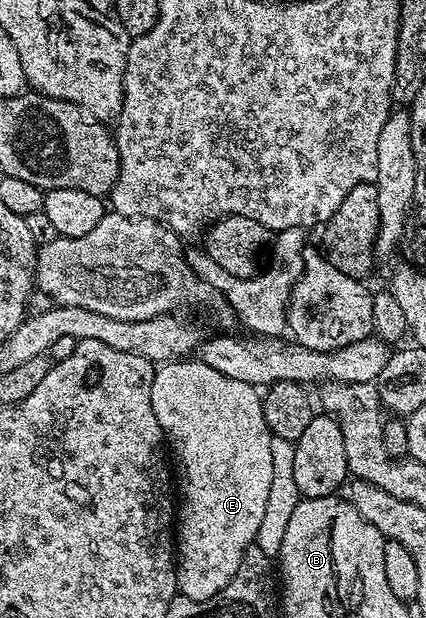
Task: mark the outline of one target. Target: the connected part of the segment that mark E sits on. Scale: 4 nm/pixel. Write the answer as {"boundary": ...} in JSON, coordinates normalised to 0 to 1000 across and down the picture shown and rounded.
{"boundary":[[[411,583],[373,591],[362,602],[357,628],[357,667],[366,667],[366,680],[376,686],[383,704],[408,720],[408,735],[427,752],[427,799],[423,793],[423,817],[413,825],[413,921],[418,926],[418,961],[441,971],[488,971],[516,960],[554,932],[554,919],[563,919],[563,906],[577,888],[596,882],[596,869],[610,854],[610,840],[620,835],[620,822],[629,816],[629,790],[638,790],[638,707],[629,686],[620,680],[615,646],[608,633],[594,623],[570,615],[545,615],[519,602],[488,594],[479,586],[453,583]]]}

